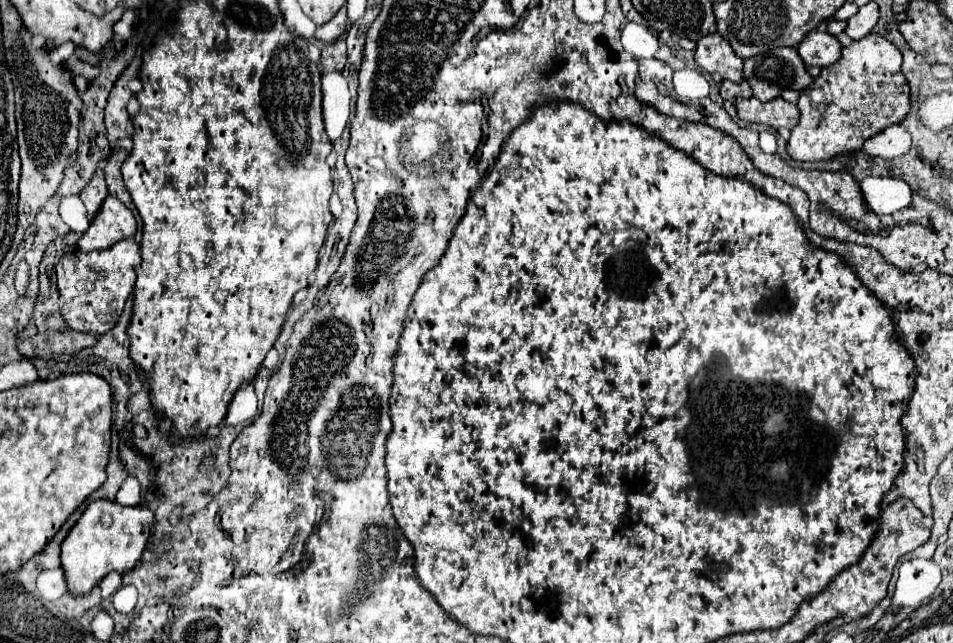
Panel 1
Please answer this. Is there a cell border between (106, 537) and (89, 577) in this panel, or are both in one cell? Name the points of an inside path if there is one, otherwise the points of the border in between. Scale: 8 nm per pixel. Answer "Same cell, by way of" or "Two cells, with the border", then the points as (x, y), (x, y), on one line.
Same cell, by way of (97, 557)

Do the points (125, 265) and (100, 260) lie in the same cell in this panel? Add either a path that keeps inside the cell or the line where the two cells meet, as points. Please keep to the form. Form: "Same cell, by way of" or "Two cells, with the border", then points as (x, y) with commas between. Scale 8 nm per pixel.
Same cell, by way of (116, 265), (110, 267)

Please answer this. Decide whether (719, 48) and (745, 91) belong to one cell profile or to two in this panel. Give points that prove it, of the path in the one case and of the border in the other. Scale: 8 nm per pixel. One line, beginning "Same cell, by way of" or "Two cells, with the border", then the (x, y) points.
Two cells, with the border (720, 80), (728, 79), (733, 83), (742, 83), (744, 80)

